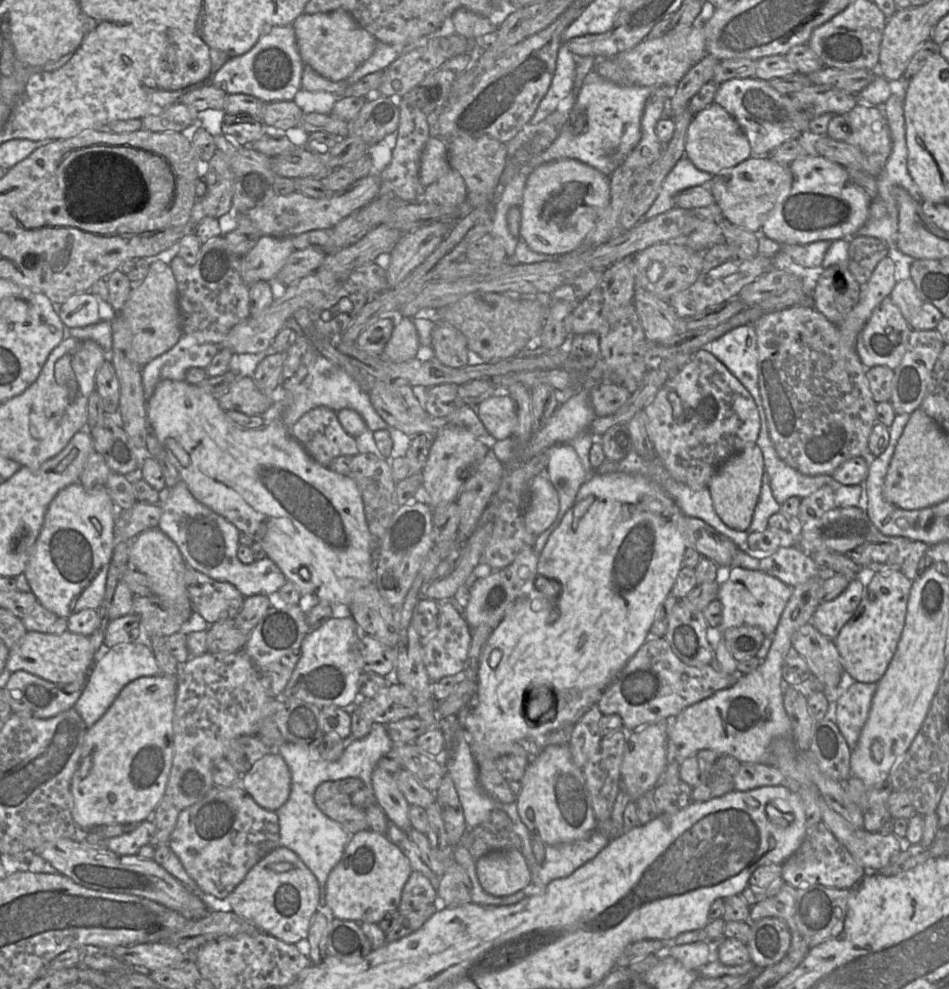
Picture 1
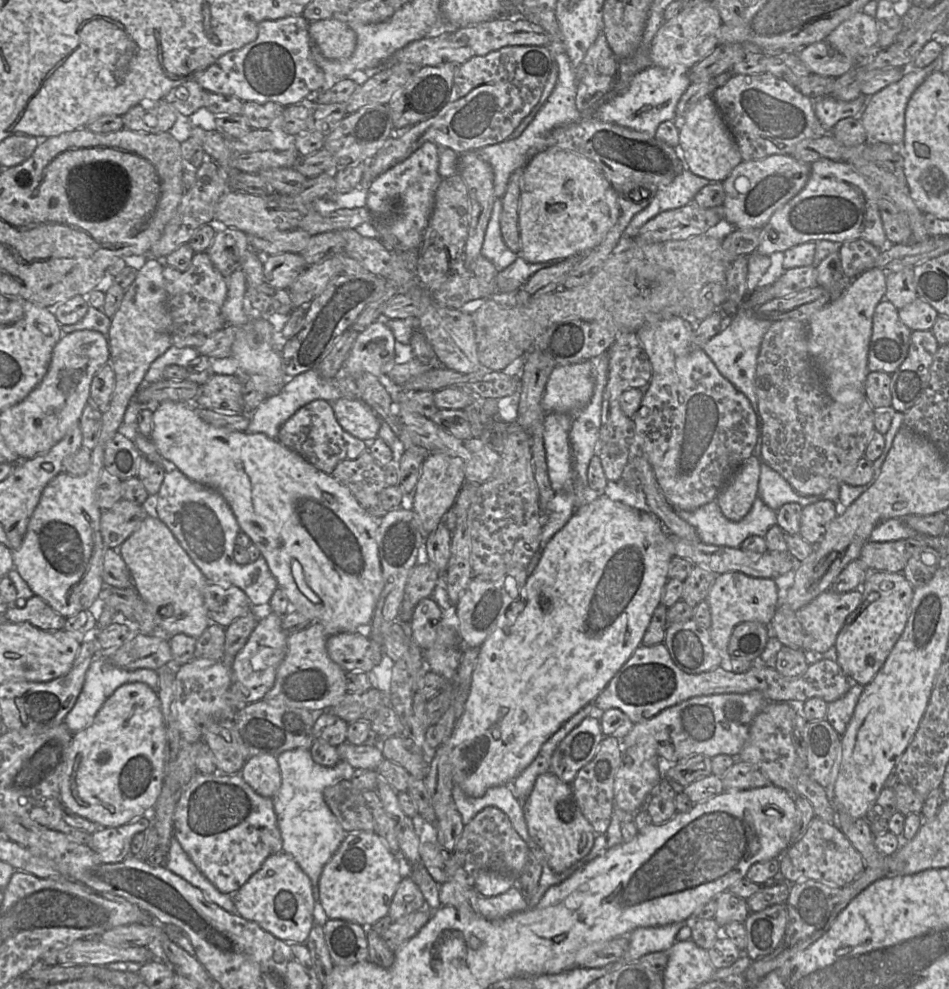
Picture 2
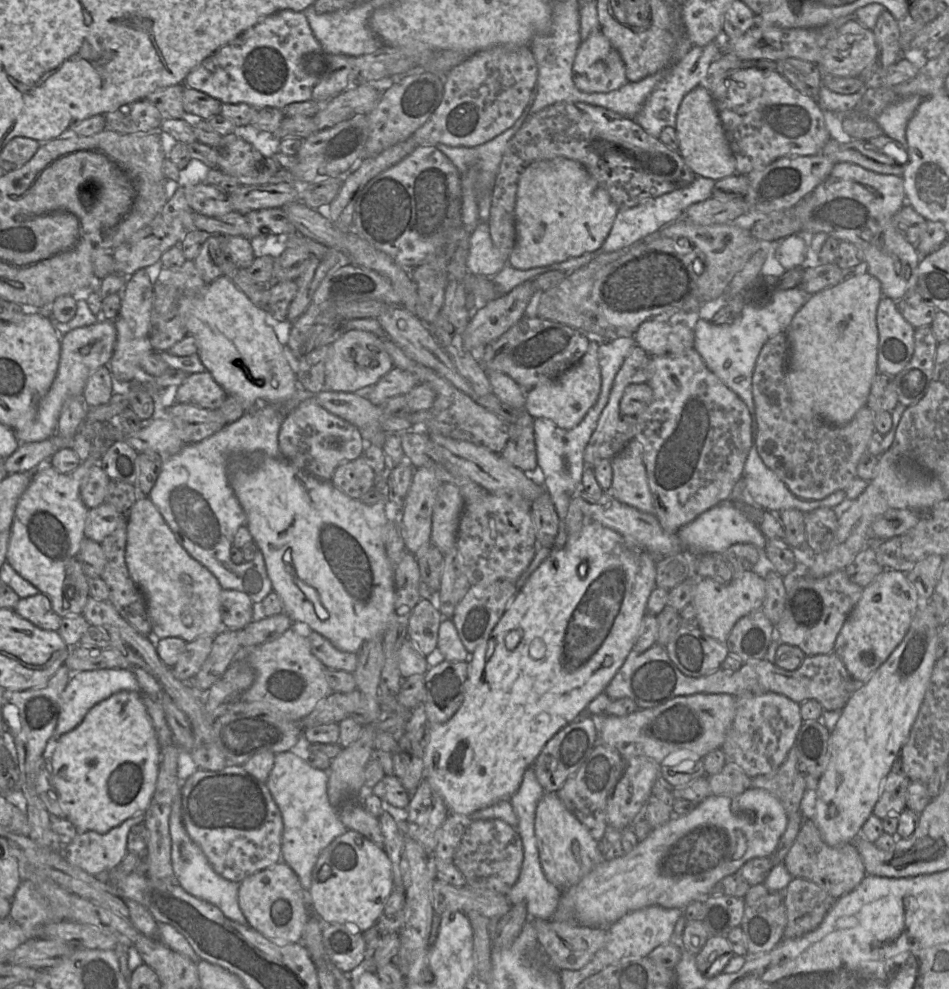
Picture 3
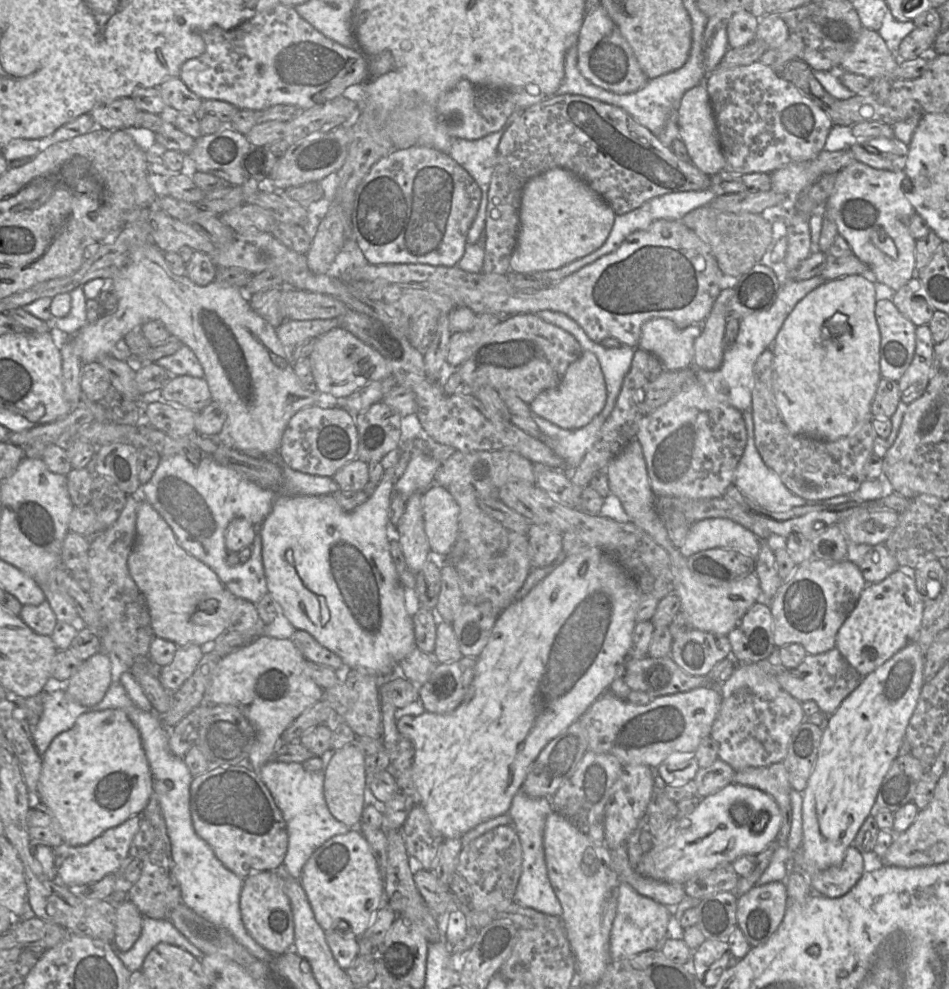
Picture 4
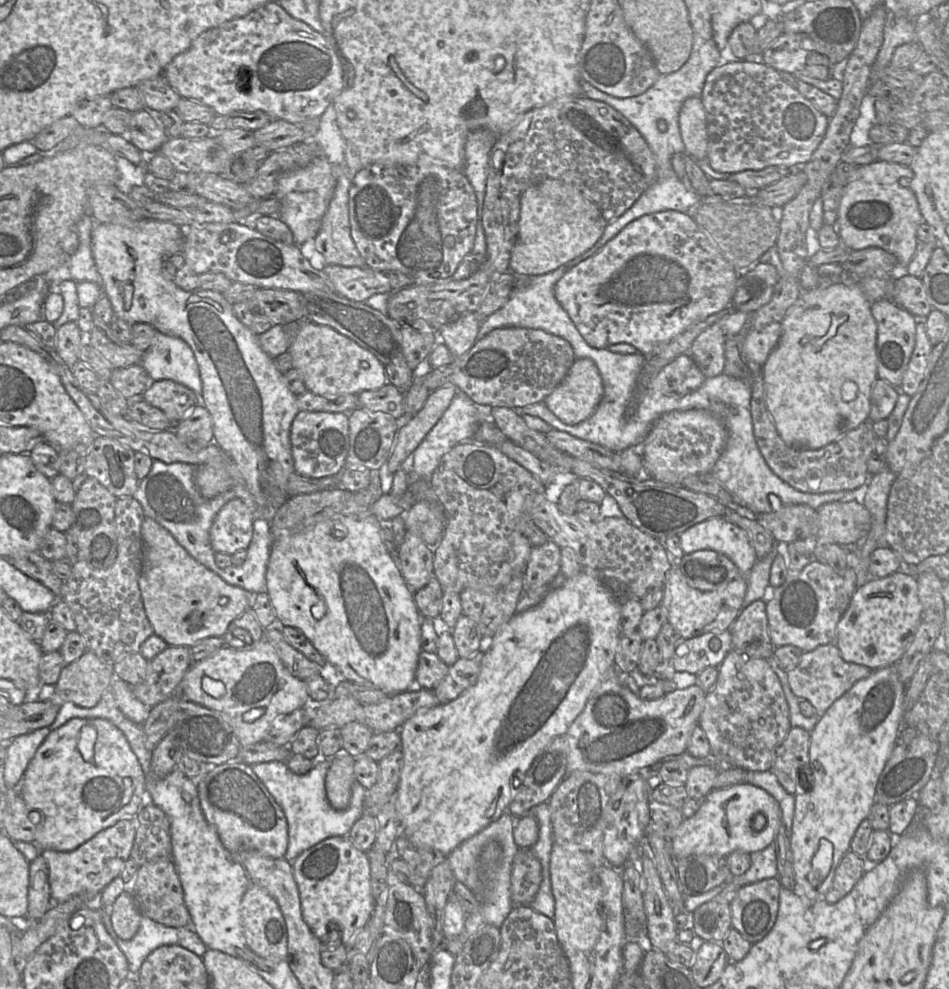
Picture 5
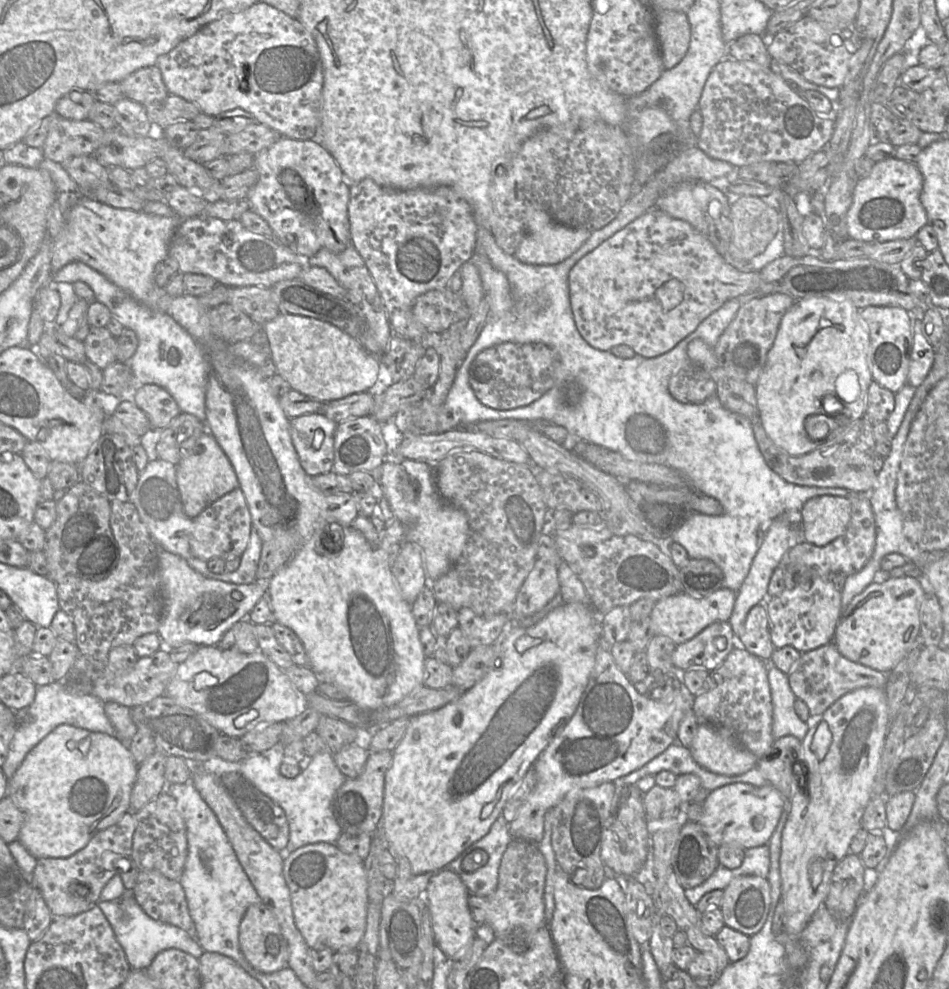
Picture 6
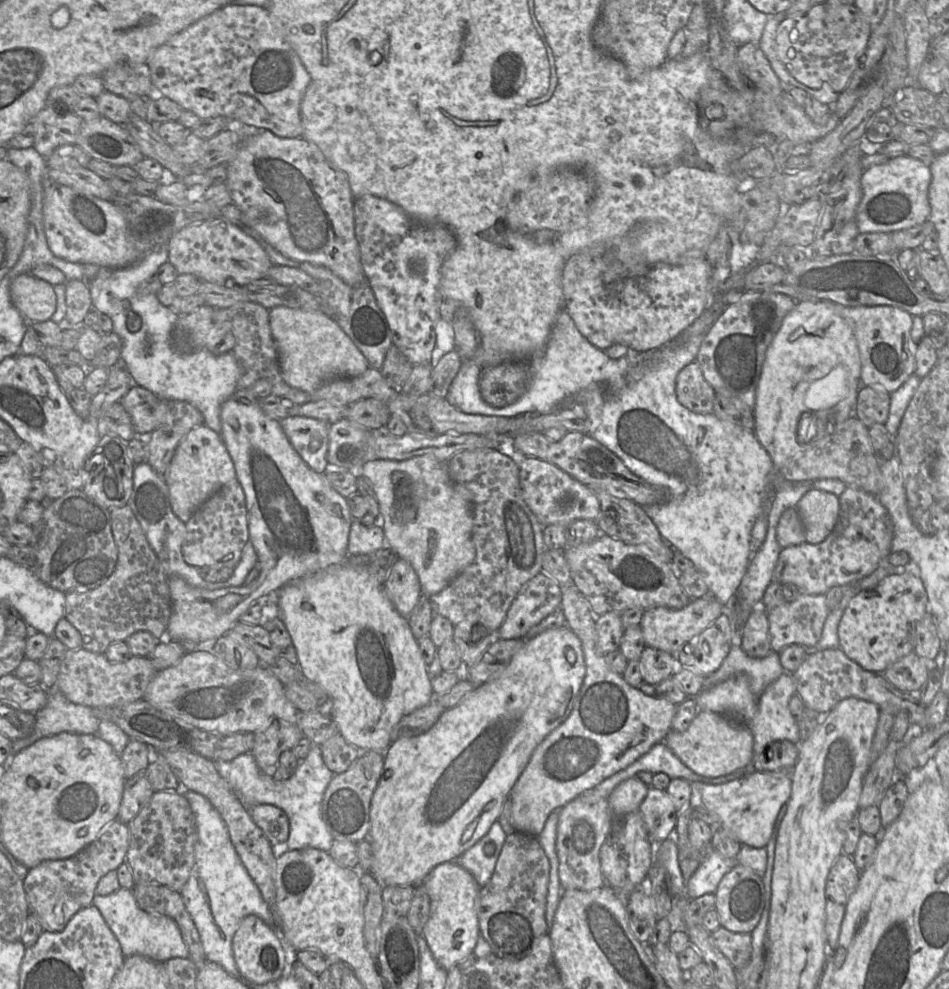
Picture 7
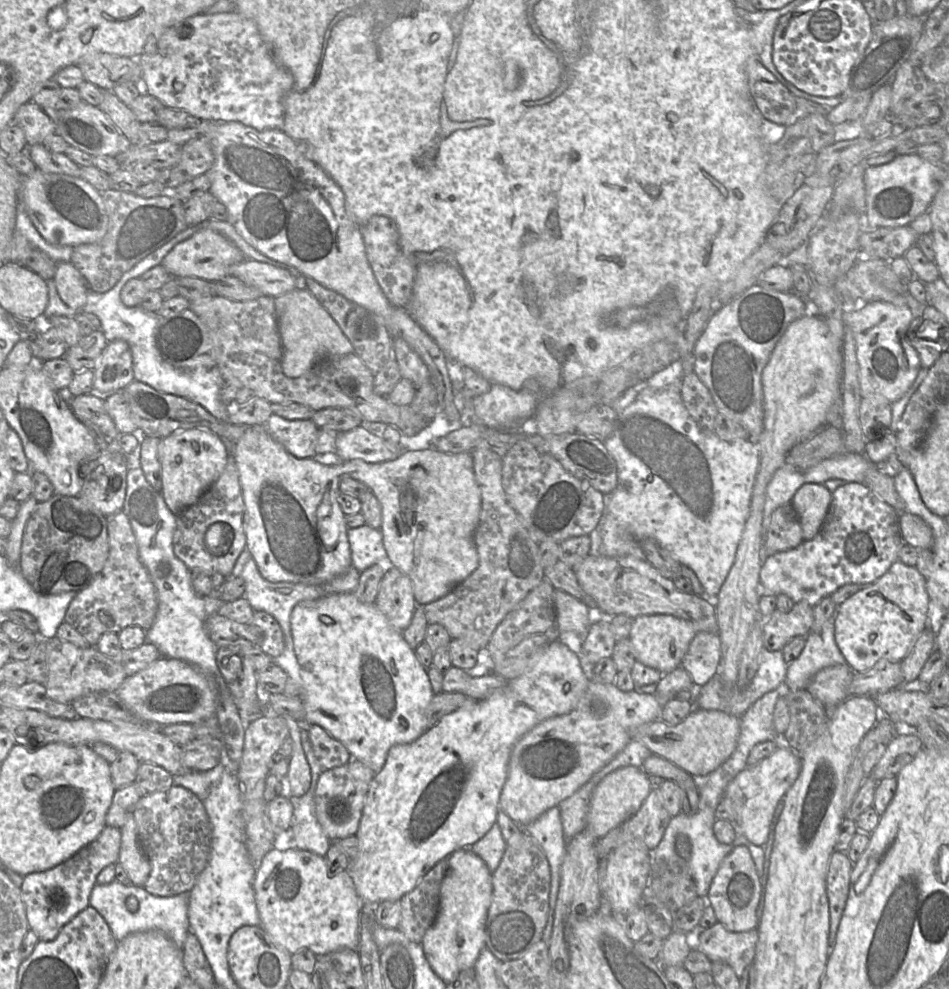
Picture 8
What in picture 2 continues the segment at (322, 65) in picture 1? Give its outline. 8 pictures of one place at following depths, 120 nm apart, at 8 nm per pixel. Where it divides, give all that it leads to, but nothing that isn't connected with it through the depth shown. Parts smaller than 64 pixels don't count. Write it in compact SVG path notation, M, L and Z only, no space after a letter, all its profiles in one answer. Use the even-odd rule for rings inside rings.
M322 19L309 23L309 35L322 55L330 60L350 57L357 44L354 30L337 19Z

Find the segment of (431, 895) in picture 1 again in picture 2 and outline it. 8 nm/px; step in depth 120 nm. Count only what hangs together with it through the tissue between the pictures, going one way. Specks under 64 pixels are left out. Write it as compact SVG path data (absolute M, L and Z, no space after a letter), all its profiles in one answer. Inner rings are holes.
M404 876L397 886L388 910L393 921L424 908L425 899L419 887L409 877Z

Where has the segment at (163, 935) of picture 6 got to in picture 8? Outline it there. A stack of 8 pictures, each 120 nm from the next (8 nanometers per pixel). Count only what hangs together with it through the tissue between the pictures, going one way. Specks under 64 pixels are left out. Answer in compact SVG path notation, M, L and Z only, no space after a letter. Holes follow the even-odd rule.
M114 880L109 884L95 884L90 895L89 905L104 918L113 937L118 942L132 933L159 931L170 938L178 948L182 949L190 931L187 894L160 897L148 893L142 886L124 885ZM130 896L137 898L139 903L139 908L135 913L130 912L126 907L126 900Z

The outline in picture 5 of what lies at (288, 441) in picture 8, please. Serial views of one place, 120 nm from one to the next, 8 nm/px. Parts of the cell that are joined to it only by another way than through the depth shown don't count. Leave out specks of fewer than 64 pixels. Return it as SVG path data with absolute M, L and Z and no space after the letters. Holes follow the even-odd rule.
M301 411L290 427L290 444L294 470L311 478L337 478L345 466L349 449L349 413Z

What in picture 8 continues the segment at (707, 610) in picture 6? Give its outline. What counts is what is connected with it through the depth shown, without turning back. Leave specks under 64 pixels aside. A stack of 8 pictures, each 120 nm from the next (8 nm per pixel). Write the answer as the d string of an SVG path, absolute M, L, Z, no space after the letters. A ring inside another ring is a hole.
M668 614L639 616L633 619L629 639L635 649L635 659L645 666L667 674L681 666L689 644L696 635L691 622Z

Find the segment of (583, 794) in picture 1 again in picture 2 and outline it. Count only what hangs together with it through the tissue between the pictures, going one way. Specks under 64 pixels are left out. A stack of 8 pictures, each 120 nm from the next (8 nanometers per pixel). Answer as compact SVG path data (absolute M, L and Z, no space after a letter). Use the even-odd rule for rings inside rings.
M548 771L537 777L531 793L522 801L522 809L533 843L544 851L554 872L570 868L592 849L596 833L582 814L571 784L563 782L553 773Z

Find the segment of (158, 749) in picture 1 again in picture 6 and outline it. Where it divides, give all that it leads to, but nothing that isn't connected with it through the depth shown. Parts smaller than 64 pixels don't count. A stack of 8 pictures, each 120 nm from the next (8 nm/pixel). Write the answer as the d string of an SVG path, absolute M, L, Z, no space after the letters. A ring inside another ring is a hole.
M62 724L49 733L24 758L8 782L7 795L22 811L24 822L18 839L37 860L67 858L83 849L95 833L114 825L130 810L130 794L138 771L128 743L117 736Z

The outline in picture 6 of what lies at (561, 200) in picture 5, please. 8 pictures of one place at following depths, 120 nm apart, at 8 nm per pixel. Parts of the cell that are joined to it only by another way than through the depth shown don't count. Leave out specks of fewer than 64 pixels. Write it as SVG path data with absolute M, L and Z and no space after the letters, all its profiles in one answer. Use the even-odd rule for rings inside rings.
M531 208L527 214L526 233L513 255L518 261L524 264L557 264L578 250L590 237L591 233L591 230L584 228L571 228L559 224L544 210Z

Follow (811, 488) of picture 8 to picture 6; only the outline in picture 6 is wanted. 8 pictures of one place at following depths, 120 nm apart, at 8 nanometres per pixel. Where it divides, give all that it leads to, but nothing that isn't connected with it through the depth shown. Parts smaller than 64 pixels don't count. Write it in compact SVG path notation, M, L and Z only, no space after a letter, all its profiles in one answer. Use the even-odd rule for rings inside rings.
M822 495L809 499L799 511L802 539L818 547L843 535L851 517L847 497Z

